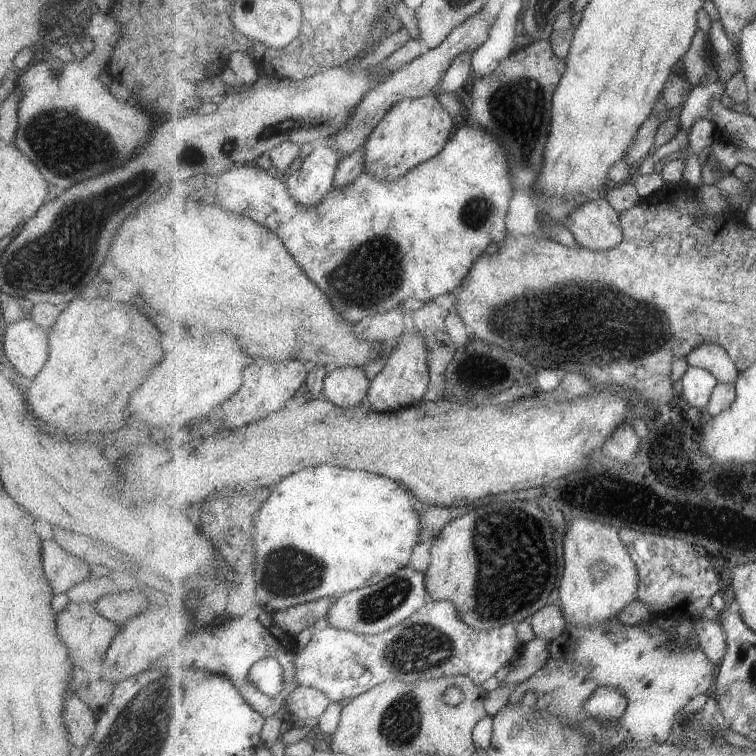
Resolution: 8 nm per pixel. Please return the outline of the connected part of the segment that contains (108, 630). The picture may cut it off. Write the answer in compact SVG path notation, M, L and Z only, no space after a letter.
M89 602L69 603L63 610L57 611L55 626L57 626L59 640L67 646L69 660L92 672L96 665L101 664L109 642L120 629L115 622L103 618L95 610L94 603Z

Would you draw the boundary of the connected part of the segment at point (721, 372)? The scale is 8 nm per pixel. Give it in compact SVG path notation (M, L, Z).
M701 344L694 352L687 354L686 360L690 366L709 370L718 382L737 383L740 371L723 346Z

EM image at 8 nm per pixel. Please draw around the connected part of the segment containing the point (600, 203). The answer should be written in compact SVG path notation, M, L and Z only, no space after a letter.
M605 196L577 206L564 222L576 242L594 251L615 248L624 239L620 212Z

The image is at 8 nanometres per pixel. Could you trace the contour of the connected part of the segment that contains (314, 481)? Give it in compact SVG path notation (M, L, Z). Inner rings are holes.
M319 465L318 467L309 467L289 475L272 489L271 496L260 508L254 524L256 554L253 571L259 584L257 589L259 604L266 611L275 614L277 611L282 611L307 601L335 595L341 596L353 592L355 589L377 584L388 576L394 575L399 569L407 567L414 548L420 542L422 530L421 512L415 510L415 507L413 508L416 500L418 498L407 487L403 487L400 482L393 479L389 480L389 477L380 474L369 474L369 472L363 471L355 472L351 469Z

